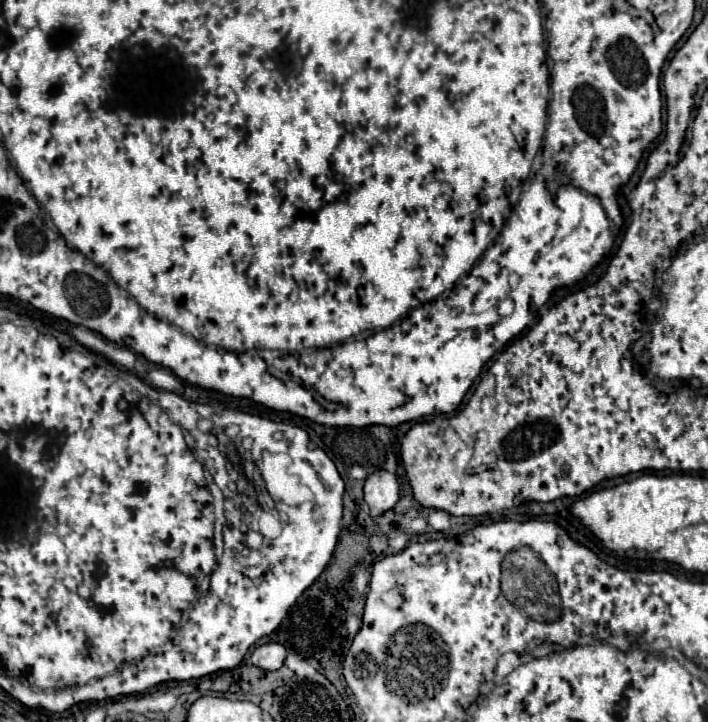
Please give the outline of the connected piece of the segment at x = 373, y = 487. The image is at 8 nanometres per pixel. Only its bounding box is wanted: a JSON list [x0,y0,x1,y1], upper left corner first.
[364,470,400,518]

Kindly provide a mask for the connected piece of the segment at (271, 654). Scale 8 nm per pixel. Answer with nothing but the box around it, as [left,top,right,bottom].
[250,644,286,670]

